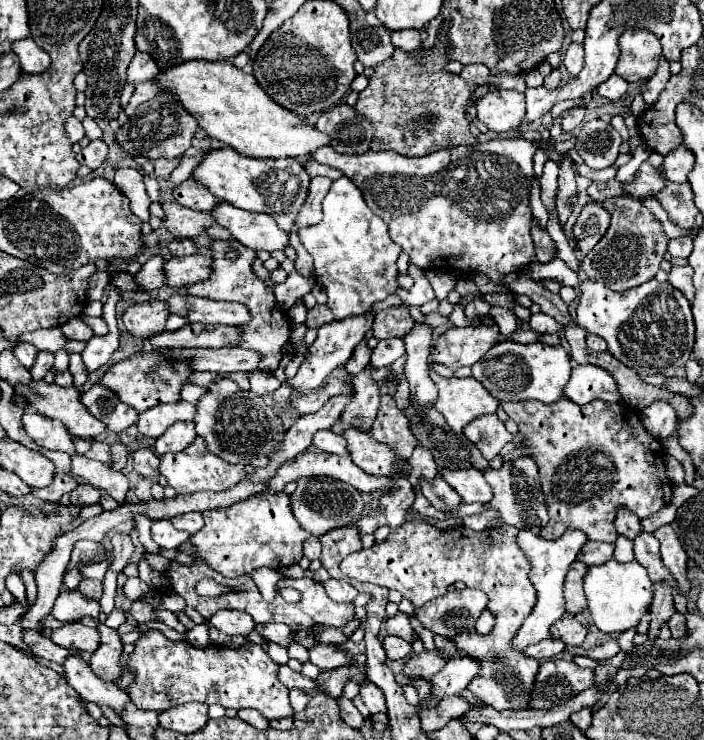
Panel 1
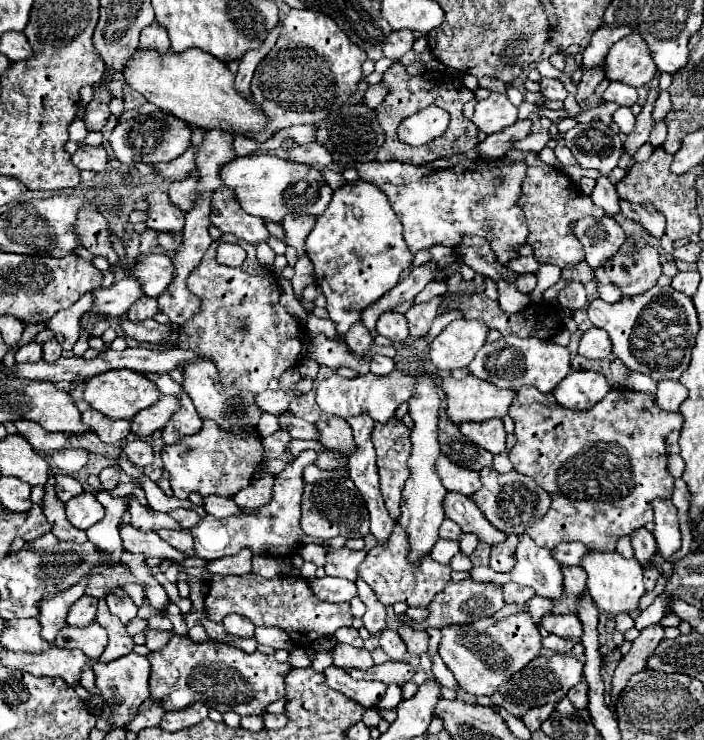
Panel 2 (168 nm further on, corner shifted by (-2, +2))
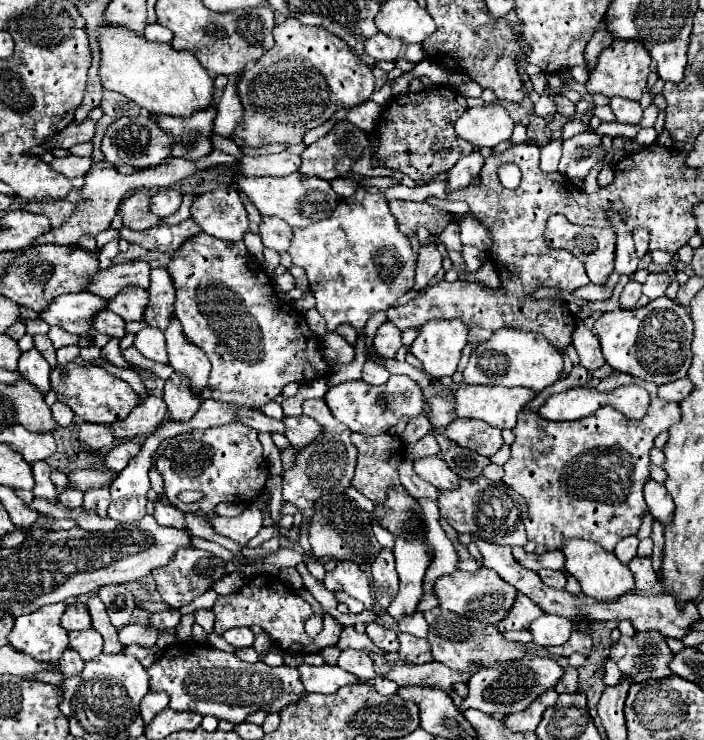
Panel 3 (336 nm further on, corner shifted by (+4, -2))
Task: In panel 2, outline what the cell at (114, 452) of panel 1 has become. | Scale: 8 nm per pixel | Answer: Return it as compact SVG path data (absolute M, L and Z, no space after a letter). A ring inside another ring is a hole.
M108 465L100 473L100 483L104 485L104 489L114 489L118 485L118 477L120 477L120 467L118 465Z

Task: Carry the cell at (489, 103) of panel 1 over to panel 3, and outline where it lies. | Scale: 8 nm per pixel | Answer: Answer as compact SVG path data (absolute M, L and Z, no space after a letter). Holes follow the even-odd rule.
M490 103L482 107L466 109L466 113L454 123L454 131L474 147L496 147L508 141L514 129L514 121L502 105Z

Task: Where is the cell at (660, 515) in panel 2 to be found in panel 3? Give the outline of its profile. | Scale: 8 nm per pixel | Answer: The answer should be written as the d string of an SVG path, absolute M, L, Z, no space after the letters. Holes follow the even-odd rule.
M652 477L644 485L644 499L650 507L652 517L656 517L662 525L668 525L674 513L674 501L662 483L656 483Z

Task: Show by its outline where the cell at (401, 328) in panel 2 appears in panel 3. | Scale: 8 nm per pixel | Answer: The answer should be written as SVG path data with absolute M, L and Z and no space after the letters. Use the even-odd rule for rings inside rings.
M384 323L376 337L374 337L374 349L378 355L382 355L384 359L394 359L396 351L402 347L402 341L400 341L400 329L396 329L396 325L392 323Z

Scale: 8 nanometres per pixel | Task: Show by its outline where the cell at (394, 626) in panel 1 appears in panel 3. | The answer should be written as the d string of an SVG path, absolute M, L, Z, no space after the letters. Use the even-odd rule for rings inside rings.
M398 633L398 641L400 641L400 657L406 659L412 665L422 665L422 663L430 663L432 661L432 653L430 653L430 645L426 639L418 639L414 635L408 633Z

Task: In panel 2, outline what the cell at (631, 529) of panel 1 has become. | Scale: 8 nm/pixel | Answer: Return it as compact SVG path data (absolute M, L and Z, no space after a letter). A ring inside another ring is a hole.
M644 527L642 529L636 529L634 535L630 535L632 539L632 547L634 547L634 557L644 565L652 553L656 553L656 541L654 541L654 535L650 531L646 531Z

